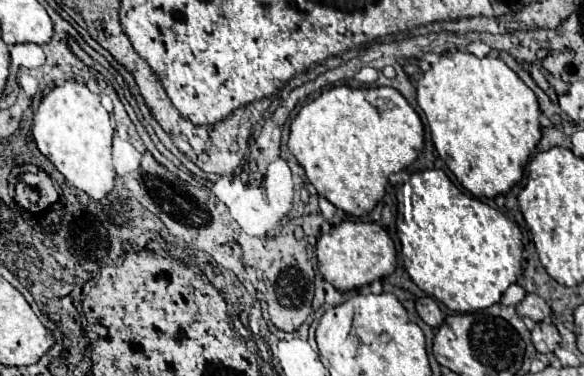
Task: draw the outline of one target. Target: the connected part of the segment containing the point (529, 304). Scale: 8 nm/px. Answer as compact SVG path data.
M527 294L525 300L517 306L517 314L521 318L529 316L533 322L541 322L551 316L551 308L539 294Z

